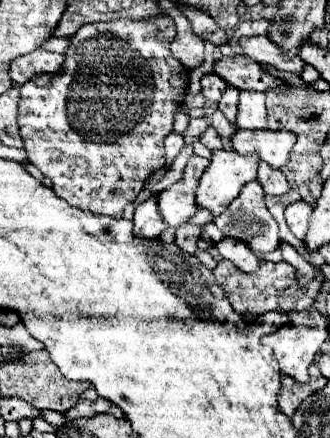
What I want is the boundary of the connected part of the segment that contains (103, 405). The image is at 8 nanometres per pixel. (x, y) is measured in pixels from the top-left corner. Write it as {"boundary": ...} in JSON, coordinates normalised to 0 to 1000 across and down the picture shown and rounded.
{"boundary":[[[270,884],[239,906],[239,925],[215,929],[197,947],[203,947],[203,957],[239,957],[239,952],[288,952],[300,943],[336,943],[348,952],[379,952],[373,938],[355,925],[342,925],[336,916],[300,906],[288,884]]]}

